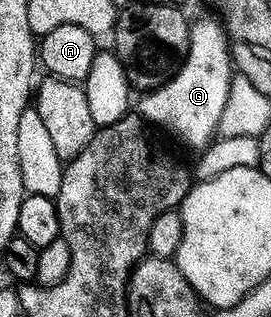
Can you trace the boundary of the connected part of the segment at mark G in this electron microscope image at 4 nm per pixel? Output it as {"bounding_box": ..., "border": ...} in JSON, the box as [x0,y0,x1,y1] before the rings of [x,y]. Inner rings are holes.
{"bounding_box":[139,17,232,148],"border":[[[218,17],[195,20],[191,22],[191,47],[181,65],[159,89],[140,97],[139,110],[149,121],[172,130],[185,145],[203,148],[216,137],[232,81],[231,47],[222,21]]]}

